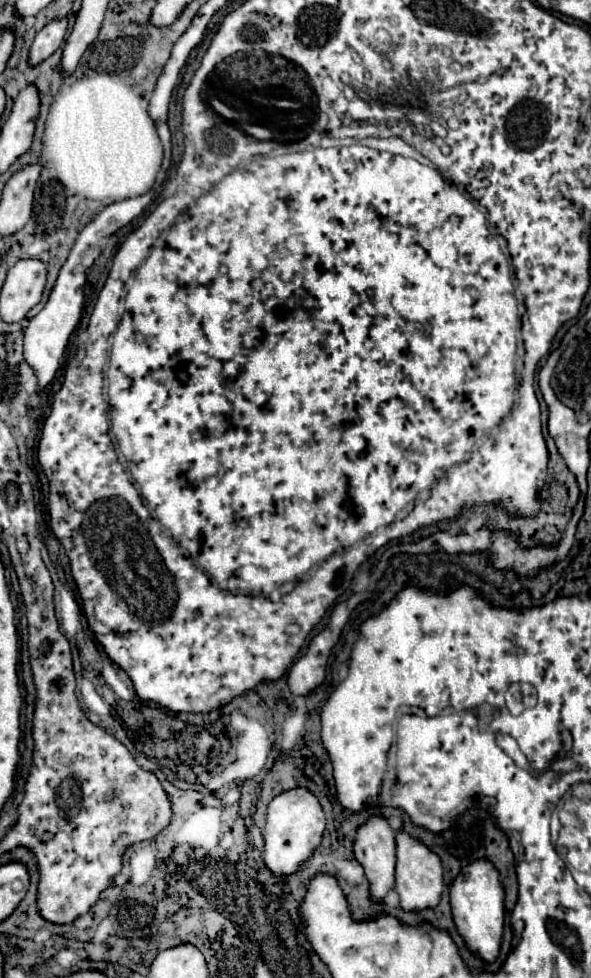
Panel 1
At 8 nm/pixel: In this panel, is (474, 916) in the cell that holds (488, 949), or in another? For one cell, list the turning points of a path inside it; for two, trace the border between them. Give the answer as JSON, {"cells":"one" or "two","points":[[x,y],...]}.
{"cells":"one","points":[[479,933]]}

